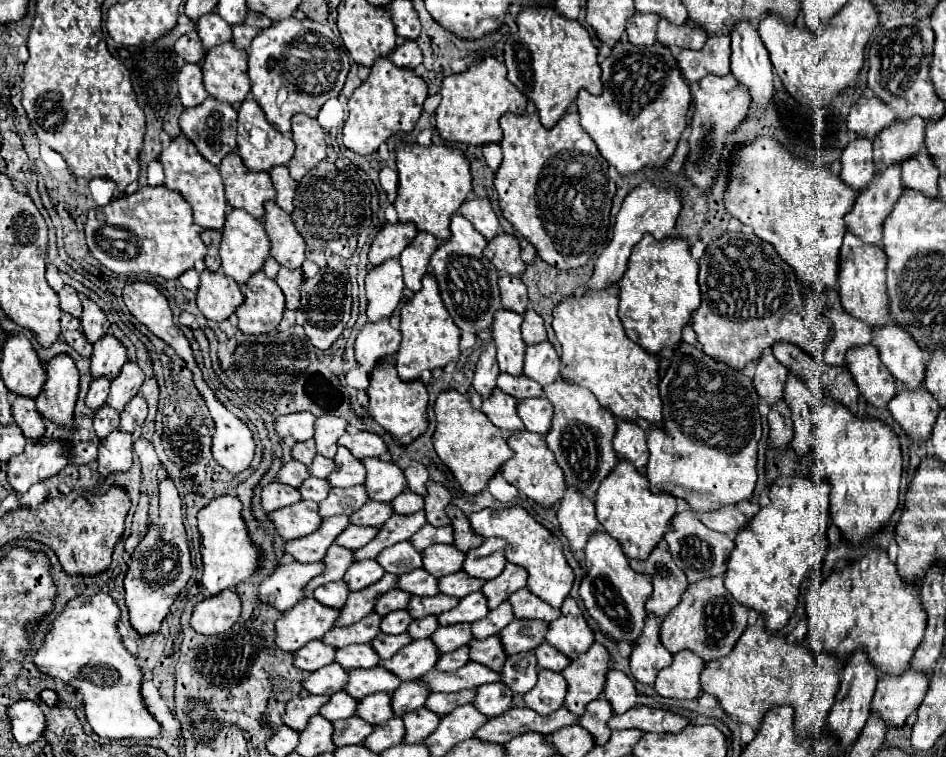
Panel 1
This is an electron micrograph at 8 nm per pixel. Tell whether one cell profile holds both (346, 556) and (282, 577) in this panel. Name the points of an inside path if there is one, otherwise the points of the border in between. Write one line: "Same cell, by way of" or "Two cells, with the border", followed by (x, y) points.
Two cells, with the border (308, 595), (305, 592), (305, 588), (308, 586), (308, 583), (312, 581), (313, 578), (319, 577), (324, 572), (325, 563), (323, 561)

